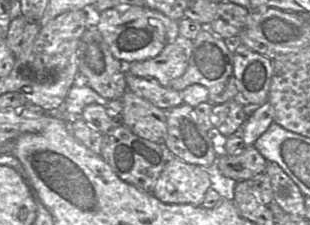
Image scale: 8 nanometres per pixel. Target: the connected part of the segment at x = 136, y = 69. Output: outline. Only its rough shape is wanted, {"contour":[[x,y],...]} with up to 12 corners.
{"contour":[[179,34],[126,72],[169,87],[186,71],[192,40]]}

